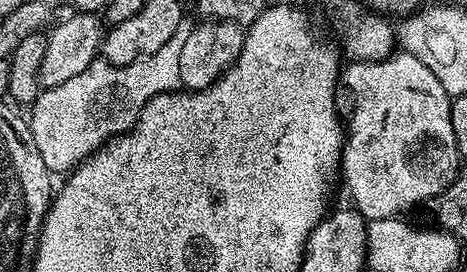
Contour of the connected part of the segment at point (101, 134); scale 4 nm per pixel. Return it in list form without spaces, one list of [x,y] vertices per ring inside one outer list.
[[[191,27],[177,28],[155,54],[122,67],[100,58],[90,63],[83,73],[68,78],[63,85],[39,91],[30,106],[32,112],[28,115],[28,127],[36,150],[51,173],[71,171],[111,137],[129,132],[138,123],[143,106],[152,97],[181,87],[181,50],[190,33]]]

